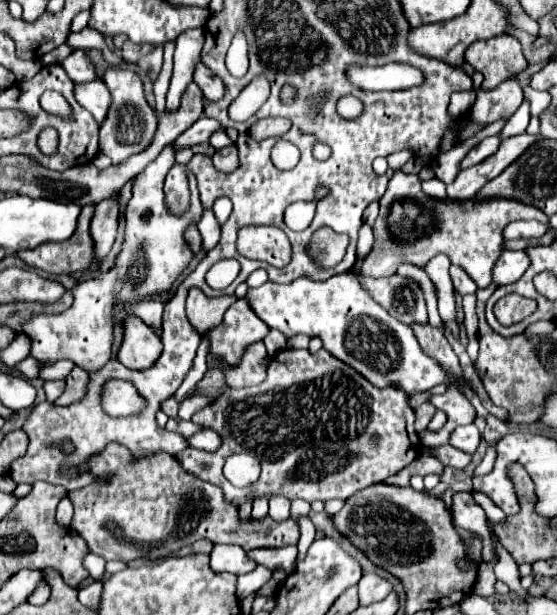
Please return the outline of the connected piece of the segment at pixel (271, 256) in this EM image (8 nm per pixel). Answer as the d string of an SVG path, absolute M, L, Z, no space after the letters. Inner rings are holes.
M243 227L237 251L247 259L267 261L275 267L285 267L291 261L289 239L279 227Z

